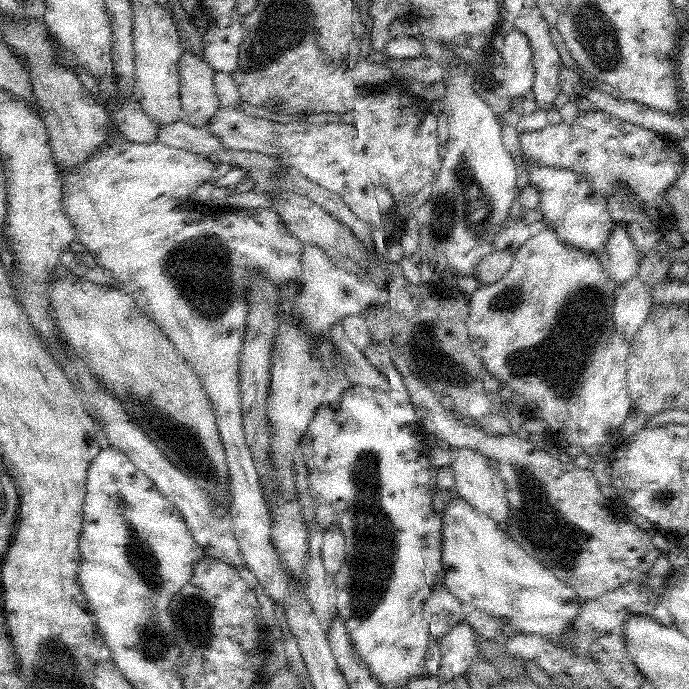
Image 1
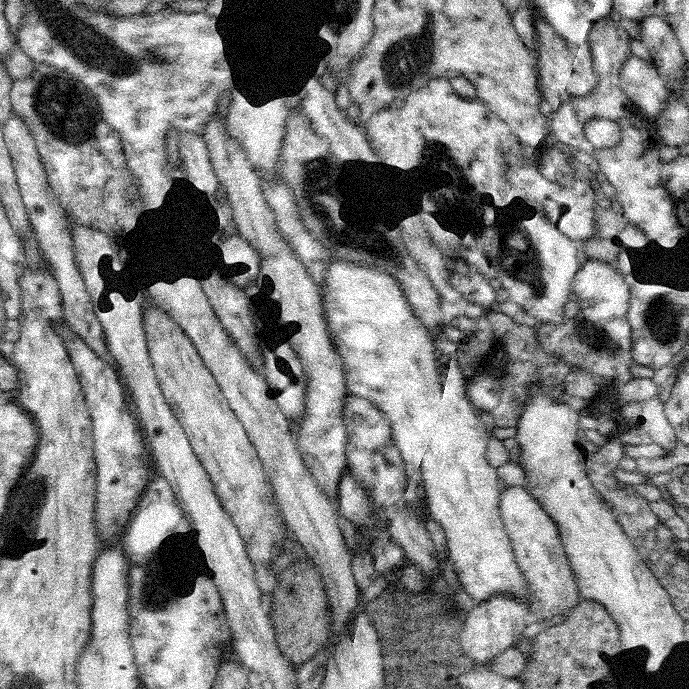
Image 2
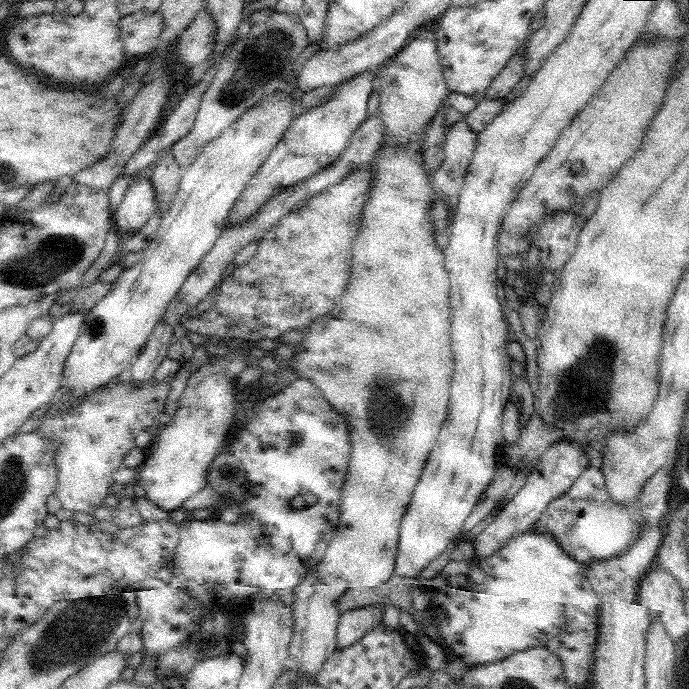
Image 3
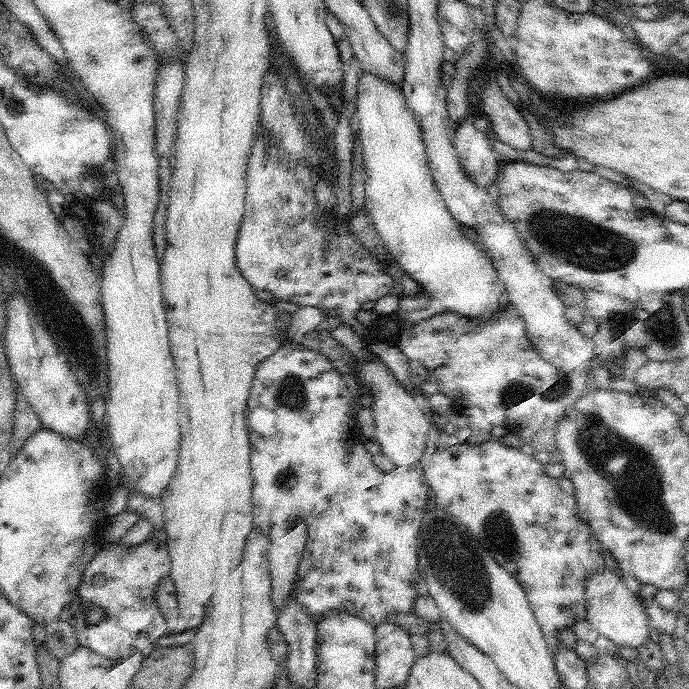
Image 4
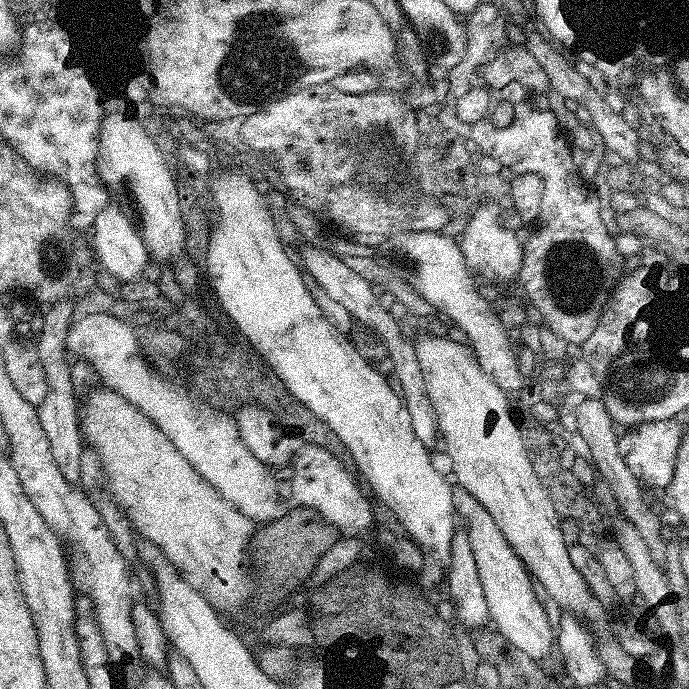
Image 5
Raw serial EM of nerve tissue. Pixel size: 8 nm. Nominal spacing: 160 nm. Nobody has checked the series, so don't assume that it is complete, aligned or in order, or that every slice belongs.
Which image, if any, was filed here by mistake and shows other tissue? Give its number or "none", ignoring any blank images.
none

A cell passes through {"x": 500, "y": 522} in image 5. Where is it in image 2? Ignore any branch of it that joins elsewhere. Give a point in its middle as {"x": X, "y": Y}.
{"x": 610, "y": 570}

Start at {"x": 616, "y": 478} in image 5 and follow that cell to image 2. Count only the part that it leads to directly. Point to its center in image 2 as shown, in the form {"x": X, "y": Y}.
{"x": 652, "y": 419}

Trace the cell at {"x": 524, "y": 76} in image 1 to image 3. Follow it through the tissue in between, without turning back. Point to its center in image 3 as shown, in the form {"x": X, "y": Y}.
{"x": 138, "y": 203}

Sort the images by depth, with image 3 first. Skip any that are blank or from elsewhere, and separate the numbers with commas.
3, 4, 1, 2, 5

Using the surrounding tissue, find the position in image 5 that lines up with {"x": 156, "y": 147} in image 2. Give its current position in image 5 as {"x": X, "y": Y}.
{"x": 44, "y": 177}

